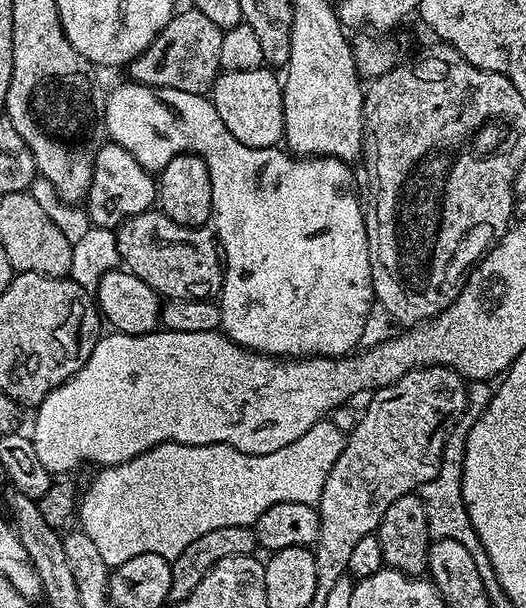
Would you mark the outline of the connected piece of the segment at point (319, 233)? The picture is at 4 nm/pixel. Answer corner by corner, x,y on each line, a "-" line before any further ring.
126,82
119,84
107,96
107,105
101,108
101,124
109,135
110,143
121,146
141,162
141,166
152,174
158,174
163,167
169,166
173,158
191,152
200,156
209,170
209,182
213,190
213,206
211,220
213,231
219,241
222,259
225,261
223,273
223,290
217,297
221,328
234,344
249,348
253,352
261,352
265,356
276,358
306,358
308,356
334,356
336,358
354,353
360,347
359,339
367,328
367,319
371,316
371,304
376,303
373,290
373,274
369,266
369,238
365,234
364,201
361,199
361,188
355,185
355,176
351,173
352,165
335,156
301,156
298,157
282,147
254,148
245,146
229,134
225,122
221,122
221,114
217,114
215,104
206,96
185,94
185,90
172,88
154,88
144,84

